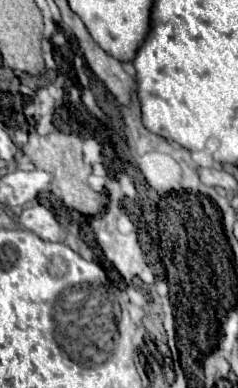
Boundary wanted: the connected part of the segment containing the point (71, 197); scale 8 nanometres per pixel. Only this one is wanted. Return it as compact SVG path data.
M52 131L50 135L30 135L30 141L22 147L24 155L30 157L30 161L44 171L50 171L54 175L52 181L52 193L62 199L62 203L70 209L80 211L82 215L98 215L106 209L106 195L96 193L88 185L88 177L92 173L92 167L82 161L82 139L74 133L62 133Z

